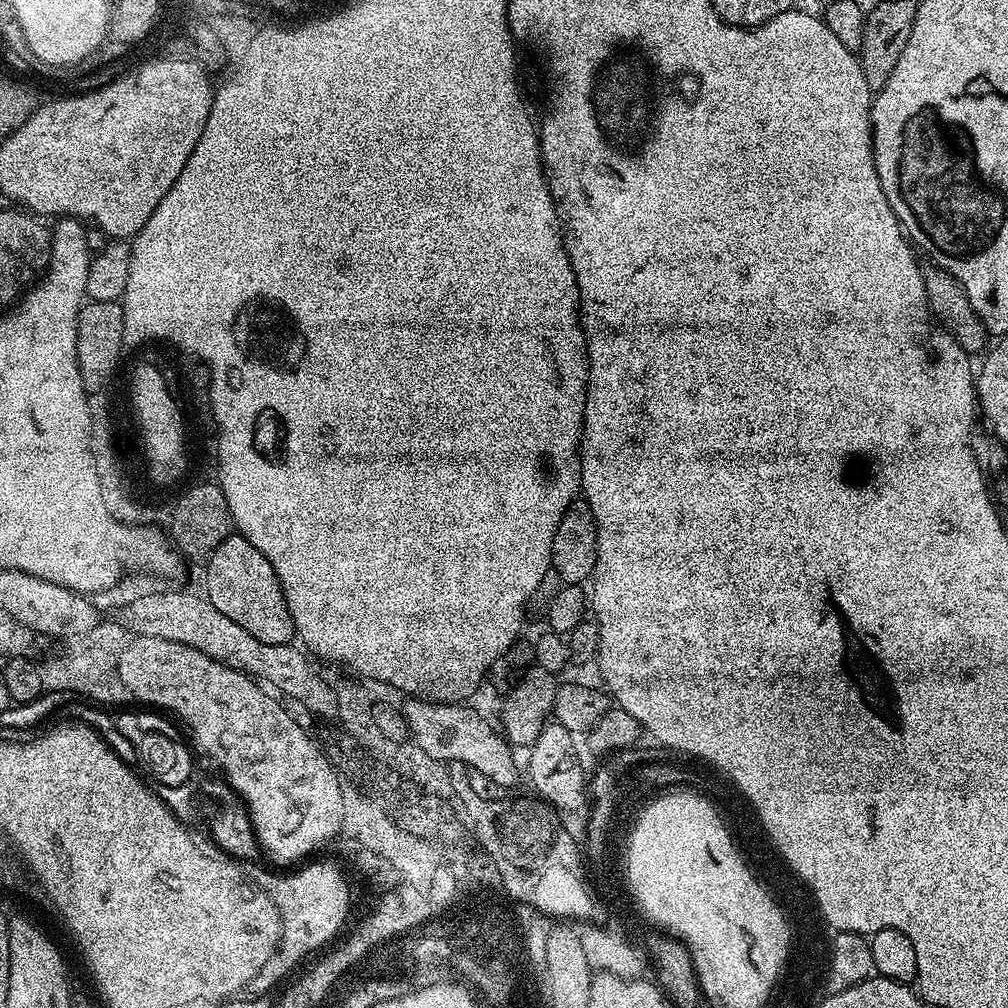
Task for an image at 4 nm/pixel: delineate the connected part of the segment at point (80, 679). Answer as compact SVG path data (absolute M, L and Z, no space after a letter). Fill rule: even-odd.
M119 621L102 624L96 631L98 645L92 648L78 648L70 654L62 654L48 661L40 673L47 691L71 694L74 692L86 696L102 704L129 704L144 706L144 696L136 696L136 688L124 680L124 652L132 648L132 644L140 644L146 635L135 635L128 632Z

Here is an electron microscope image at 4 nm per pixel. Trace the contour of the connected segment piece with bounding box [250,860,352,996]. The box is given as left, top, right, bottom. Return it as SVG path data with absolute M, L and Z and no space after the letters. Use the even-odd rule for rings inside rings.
M330 860L316 861L318 862L292 874L276 874L264 869L260 864L255 864L250 870L254 874L254 881L260 891L267 894L270 900L282 902L282 908L312 908L312 918L310 920L306 920L308 914L298 914L298 910L282 910L282 930L286 934L284 942L282 942L282 952L278 952L266 964L262 976L258 976L252 982L252 990L257 996L258 990L263 994L269 993L270 984L276 980L276 976L284 974L288 970L288 966L292 966L304 952L318 946L322 940L326 940L336 930L336 926L340 924L340 920L344 916L346 903L352 899L352 892L350 892L341 870L336 865L326 862ZM298 916L302 916L304 920L302 918L298 920Z

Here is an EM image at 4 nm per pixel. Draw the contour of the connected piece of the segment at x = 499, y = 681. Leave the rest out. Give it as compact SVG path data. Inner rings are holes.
M578 473L575 492L572 496L569 496L568 504L565 504L564 508L561 509L560 519L556 521L556 529L552 532L552 540L549 544L548 563L545 564L544 572L541 572L540 580L537 580L536 587L532 588L532 591L525 597L524 603L520 604L520 622L519 627L516 628L516 635L512 636L512 640L509 640L504 650L500 652L499 655L496 655L496 660L490 673L490 690L501 702L515 696L516 692L520 690L520 685L528 680L528 676L532 675L534 669L540 669L540 671L555 677L559 675L557 670L546 668L546 666L540 662L538 650L540 650L540 642L542 642L546 636L552 636L552 638L556 639L565 639L572 635L573 630L571 630L571 628L558 629L555 624L552 624L552 608L555 608L556 600L558 600L564 592L572 588L580 587L581 607L580 615L577 617L579 624L585 623L588 615L593 619L599 615L598 611L595 611L597 608L597 601L595 600L597 595L591 586L582 586L583 584L578 580L568 580L567 577L563 576L563 572L560 572L560 568L557 568L556 564L556 541L557 536L560 534L561 525L564 524L565 516L568 516L568 512L572 511L572 508L578 504L588 504L583 498L583 482L582 474ZM548 576L556 576L556 588L552 588L552 596L548 596L548 600L536 600L536 592L540 592L540 584L544 584L544 580L548 580Z

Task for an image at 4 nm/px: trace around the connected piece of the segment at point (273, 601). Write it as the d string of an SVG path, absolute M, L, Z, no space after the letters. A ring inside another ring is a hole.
M239 535L231 543L224 544L224 547L215 548L212 555L207 557L206 566L209 569L207 582L211 585L212 600L222 612L239 620L249 632L255 632L263 640L293 643L292 615L286 606L282 586L278 578L272 576L268 564L249 547L244 536Z

